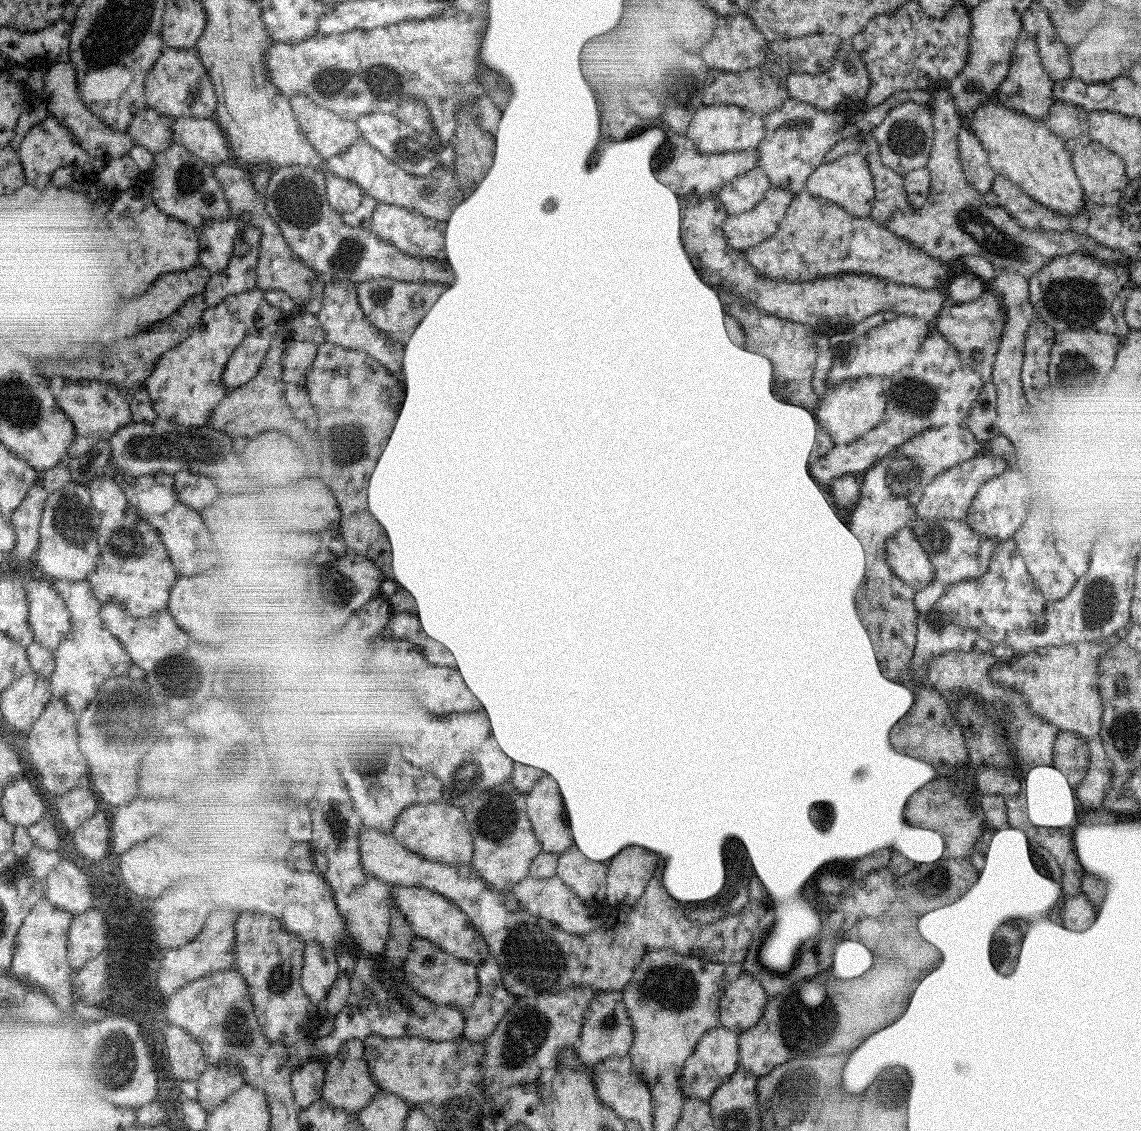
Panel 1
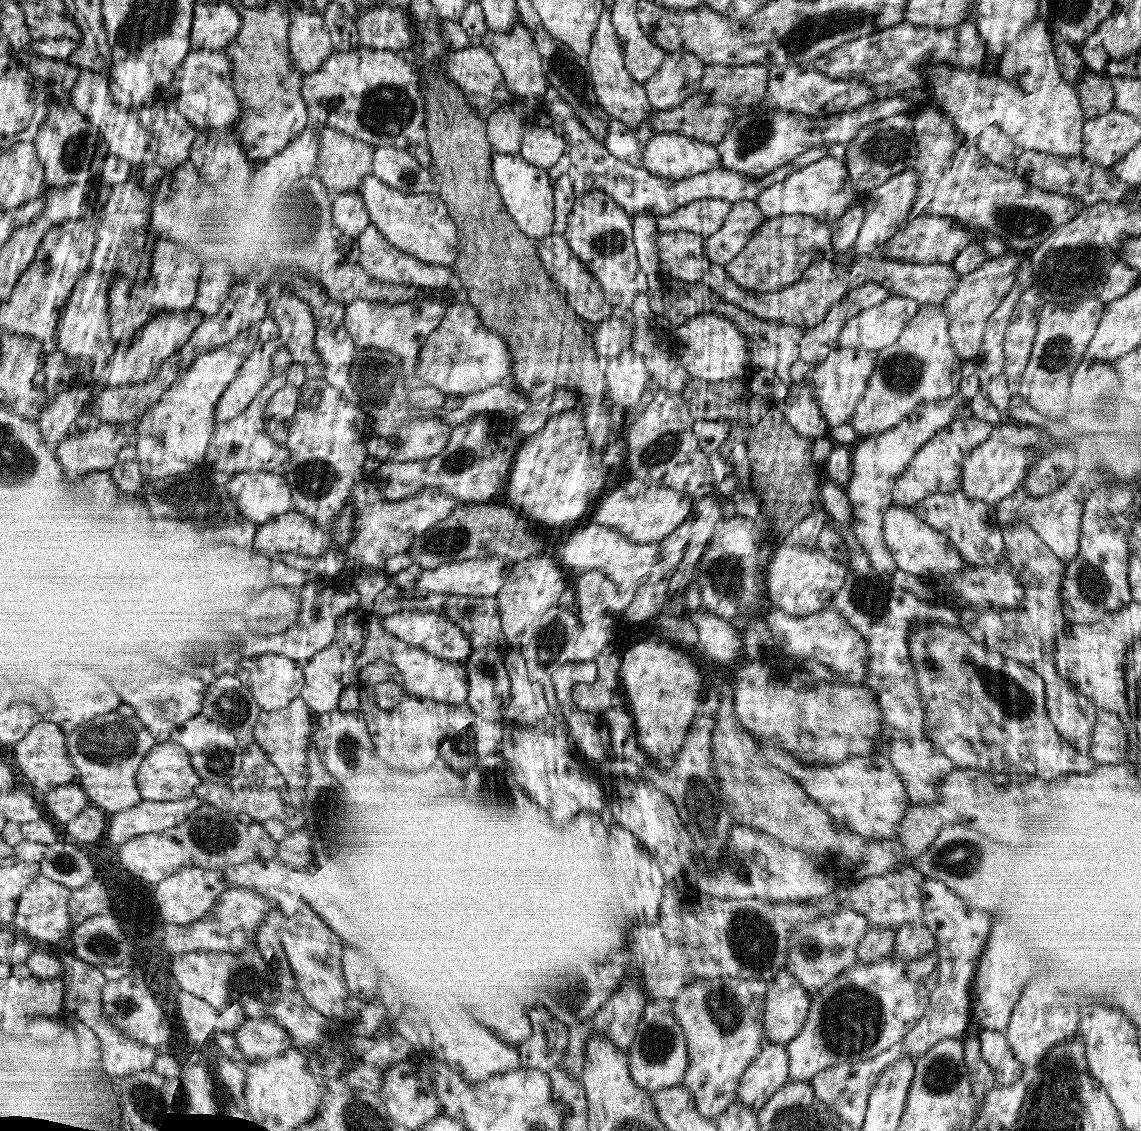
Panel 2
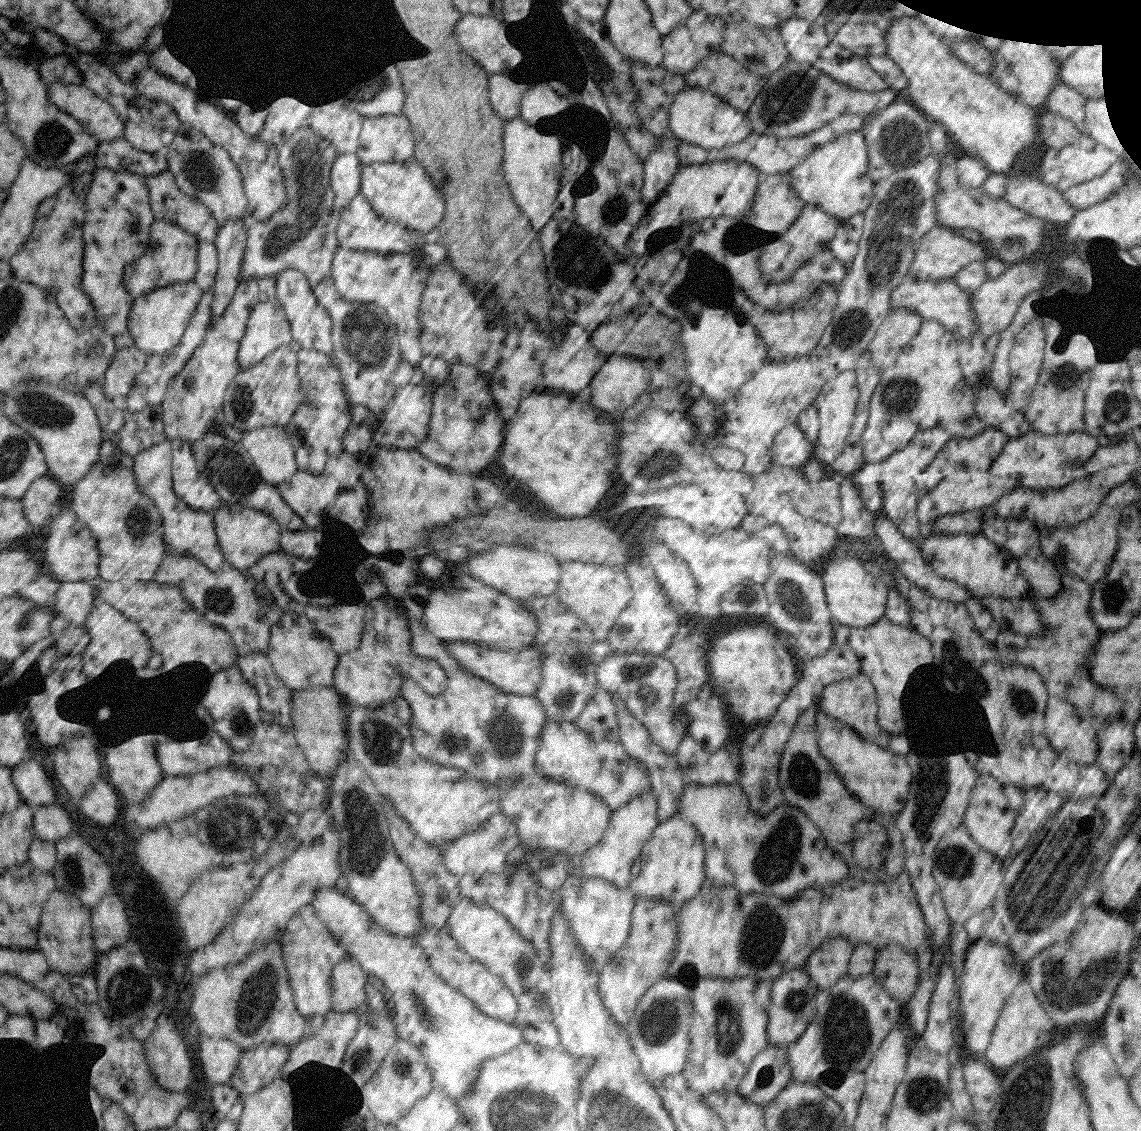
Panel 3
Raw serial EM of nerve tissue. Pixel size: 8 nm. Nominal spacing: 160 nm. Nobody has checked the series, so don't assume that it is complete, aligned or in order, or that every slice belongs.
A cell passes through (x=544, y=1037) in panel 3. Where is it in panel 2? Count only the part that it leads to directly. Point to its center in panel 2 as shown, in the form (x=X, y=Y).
(x=547, y=1049)

